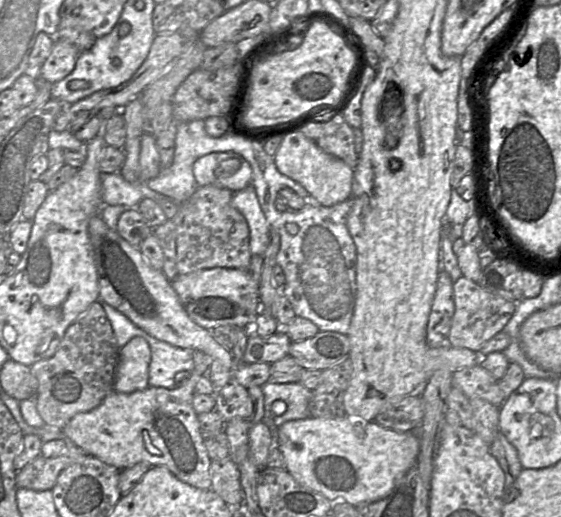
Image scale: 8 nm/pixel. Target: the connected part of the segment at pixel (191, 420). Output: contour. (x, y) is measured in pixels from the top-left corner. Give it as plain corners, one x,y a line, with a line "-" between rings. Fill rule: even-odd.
194,350
193,360
194,369
186,384
174,389
149,386
129,394
113,390
98,407
76,414
61,429
62,432
90,456
121,471
137,463
148,462
152,467
166,467
188,485
211,489
212,460
204,445
192,400
197,382
202,376
208,376
212,358
201,350

